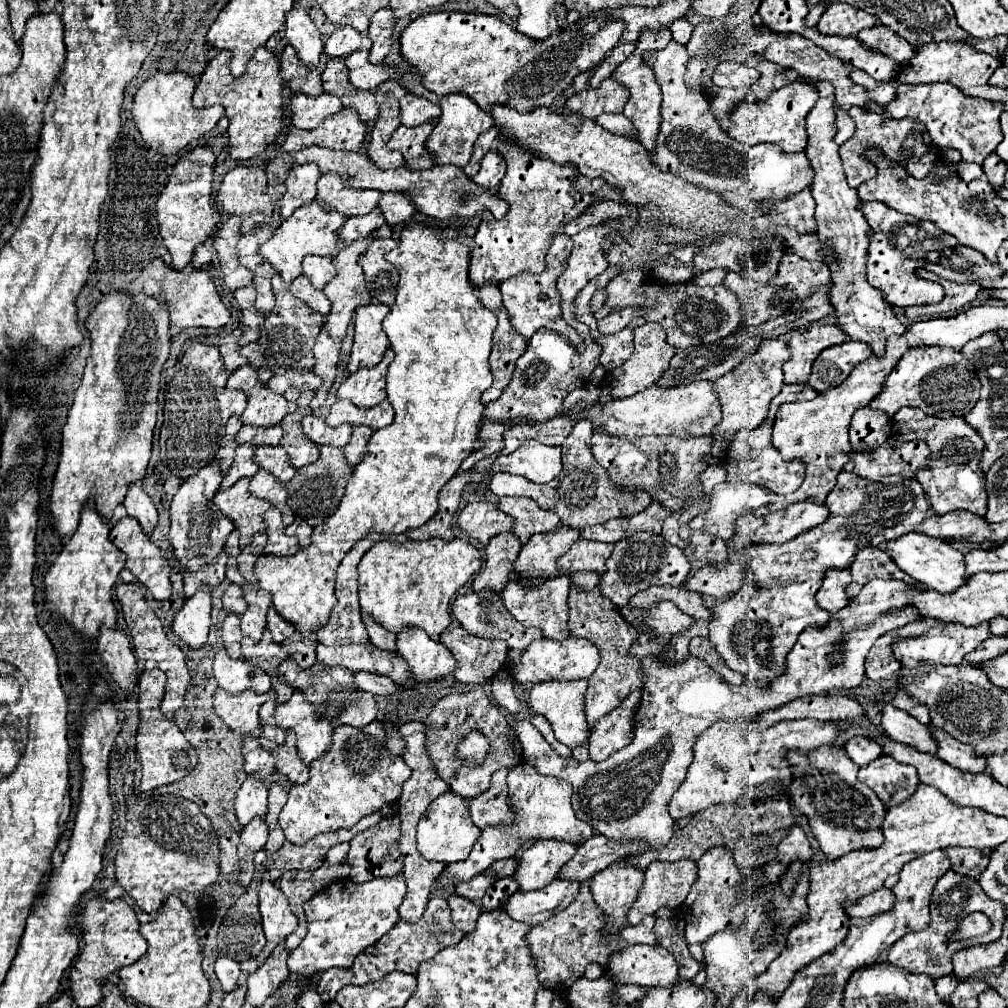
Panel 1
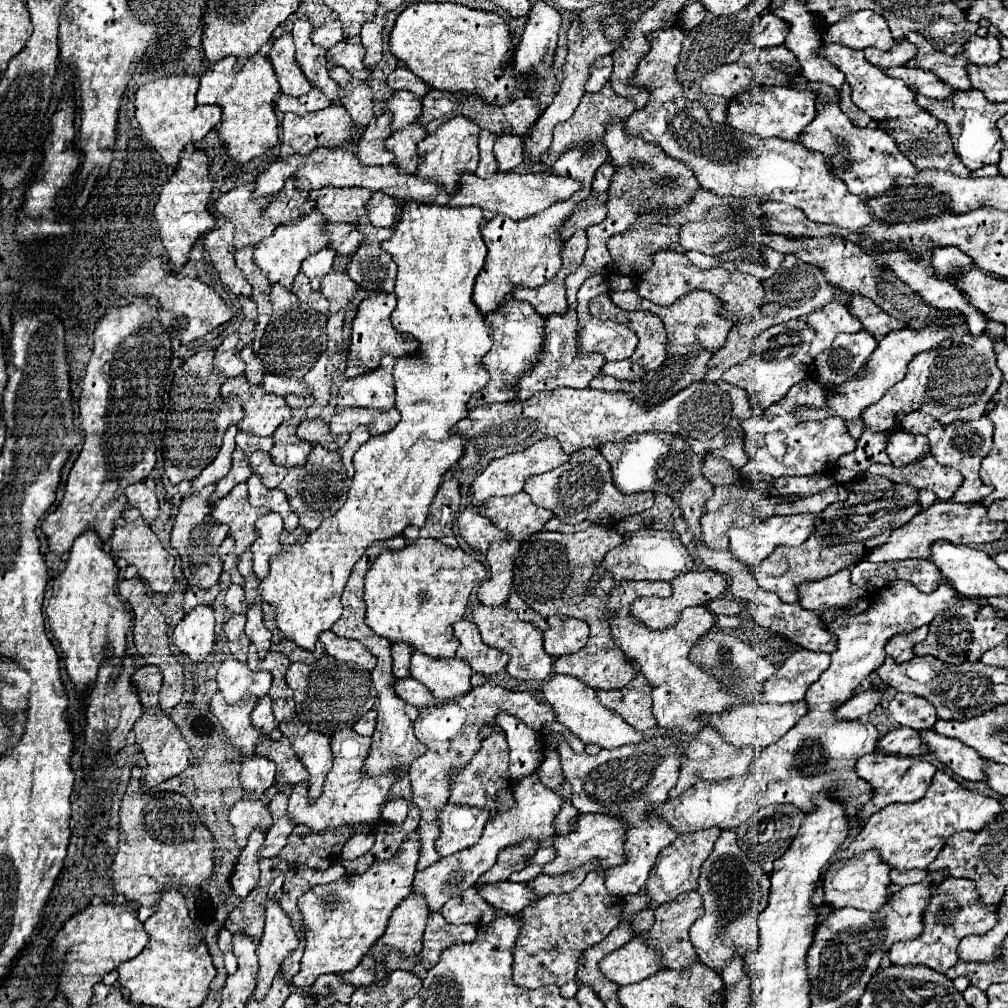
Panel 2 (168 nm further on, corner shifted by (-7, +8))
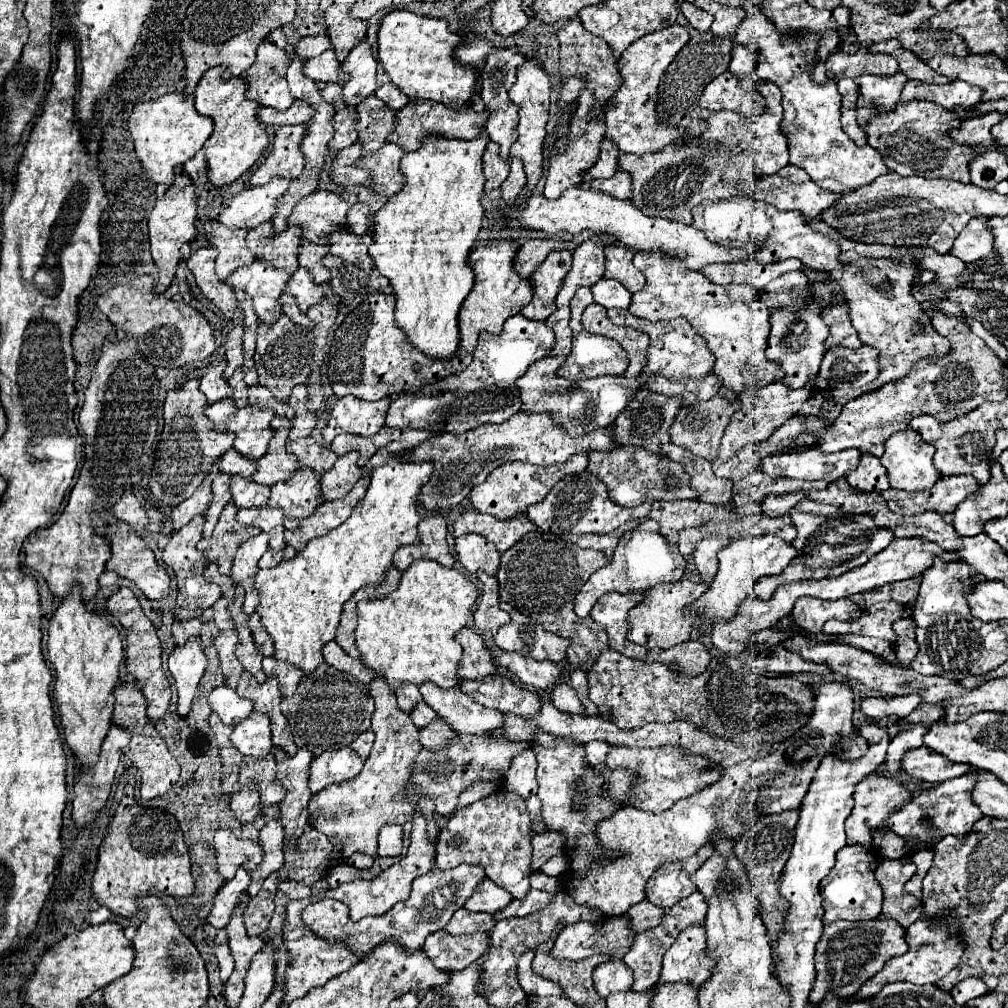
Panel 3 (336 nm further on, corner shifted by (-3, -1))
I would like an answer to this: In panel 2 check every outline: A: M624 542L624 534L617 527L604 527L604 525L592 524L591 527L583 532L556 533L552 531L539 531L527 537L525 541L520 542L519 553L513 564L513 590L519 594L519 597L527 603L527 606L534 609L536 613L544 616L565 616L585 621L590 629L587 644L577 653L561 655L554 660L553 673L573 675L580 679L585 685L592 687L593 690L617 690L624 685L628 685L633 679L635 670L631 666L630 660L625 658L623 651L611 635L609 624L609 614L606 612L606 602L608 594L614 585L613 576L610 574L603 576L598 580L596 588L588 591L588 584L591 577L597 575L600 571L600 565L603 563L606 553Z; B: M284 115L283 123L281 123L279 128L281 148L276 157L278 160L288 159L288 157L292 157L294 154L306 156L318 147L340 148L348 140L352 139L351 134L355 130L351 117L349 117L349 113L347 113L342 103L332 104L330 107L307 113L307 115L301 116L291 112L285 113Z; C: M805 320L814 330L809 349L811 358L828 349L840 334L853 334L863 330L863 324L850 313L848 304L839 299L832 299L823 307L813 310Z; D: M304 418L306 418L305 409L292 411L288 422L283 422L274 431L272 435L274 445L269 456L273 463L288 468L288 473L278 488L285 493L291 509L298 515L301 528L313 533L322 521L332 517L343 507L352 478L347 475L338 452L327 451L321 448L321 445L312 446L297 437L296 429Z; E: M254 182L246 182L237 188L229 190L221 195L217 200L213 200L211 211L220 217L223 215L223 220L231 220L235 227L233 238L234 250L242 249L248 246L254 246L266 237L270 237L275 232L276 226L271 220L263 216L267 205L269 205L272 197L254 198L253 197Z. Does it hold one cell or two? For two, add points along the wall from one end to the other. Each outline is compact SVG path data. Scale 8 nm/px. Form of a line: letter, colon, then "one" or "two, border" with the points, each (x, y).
A: one
B: one
C: one
D: two, border (312, 446), (306, 461), (301, 466), (288, 468)
E: one

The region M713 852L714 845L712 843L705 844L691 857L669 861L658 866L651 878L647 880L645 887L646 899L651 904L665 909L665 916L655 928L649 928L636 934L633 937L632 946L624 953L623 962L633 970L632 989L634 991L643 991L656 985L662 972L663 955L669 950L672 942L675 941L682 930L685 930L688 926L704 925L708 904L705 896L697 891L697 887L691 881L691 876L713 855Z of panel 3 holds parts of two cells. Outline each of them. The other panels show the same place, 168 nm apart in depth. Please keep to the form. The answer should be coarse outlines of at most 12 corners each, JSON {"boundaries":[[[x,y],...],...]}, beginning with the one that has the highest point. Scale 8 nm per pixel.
{"boundaries":[[[714,845],[658,866],[646,899],[667,909],[697,891],[691,876]],[[698,891],[665,909],[661,923],[633,937],[623,962],[632,989],[659,981],[662,958],[688,926],[704,925]]]}

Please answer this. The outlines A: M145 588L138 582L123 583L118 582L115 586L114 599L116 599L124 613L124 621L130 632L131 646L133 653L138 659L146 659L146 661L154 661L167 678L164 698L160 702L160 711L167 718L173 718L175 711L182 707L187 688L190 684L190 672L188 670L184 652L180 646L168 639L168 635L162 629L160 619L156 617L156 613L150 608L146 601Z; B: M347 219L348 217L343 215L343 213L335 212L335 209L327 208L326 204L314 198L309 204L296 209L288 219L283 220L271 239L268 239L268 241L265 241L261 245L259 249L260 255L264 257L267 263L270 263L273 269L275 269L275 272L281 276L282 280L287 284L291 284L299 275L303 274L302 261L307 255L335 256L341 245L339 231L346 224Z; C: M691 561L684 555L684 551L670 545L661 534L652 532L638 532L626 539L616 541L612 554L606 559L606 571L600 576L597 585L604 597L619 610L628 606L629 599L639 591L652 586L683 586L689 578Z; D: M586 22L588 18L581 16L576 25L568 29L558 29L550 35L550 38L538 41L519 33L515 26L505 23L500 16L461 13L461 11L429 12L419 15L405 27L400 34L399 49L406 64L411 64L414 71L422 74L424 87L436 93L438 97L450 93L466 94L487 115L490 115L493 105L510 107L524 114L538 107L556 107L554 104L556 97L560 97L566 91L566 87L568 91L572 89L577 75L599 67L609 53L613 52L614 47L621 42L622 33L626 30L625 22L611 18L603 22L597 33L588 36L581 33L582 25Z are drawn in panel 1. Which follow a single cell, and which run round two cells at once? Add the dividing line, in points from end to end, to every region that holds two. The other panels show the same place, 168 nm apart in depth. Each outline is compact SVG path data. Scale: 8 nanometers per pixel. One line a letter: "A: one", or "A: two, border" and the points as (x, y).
A: one
B: one
C: one
D: one

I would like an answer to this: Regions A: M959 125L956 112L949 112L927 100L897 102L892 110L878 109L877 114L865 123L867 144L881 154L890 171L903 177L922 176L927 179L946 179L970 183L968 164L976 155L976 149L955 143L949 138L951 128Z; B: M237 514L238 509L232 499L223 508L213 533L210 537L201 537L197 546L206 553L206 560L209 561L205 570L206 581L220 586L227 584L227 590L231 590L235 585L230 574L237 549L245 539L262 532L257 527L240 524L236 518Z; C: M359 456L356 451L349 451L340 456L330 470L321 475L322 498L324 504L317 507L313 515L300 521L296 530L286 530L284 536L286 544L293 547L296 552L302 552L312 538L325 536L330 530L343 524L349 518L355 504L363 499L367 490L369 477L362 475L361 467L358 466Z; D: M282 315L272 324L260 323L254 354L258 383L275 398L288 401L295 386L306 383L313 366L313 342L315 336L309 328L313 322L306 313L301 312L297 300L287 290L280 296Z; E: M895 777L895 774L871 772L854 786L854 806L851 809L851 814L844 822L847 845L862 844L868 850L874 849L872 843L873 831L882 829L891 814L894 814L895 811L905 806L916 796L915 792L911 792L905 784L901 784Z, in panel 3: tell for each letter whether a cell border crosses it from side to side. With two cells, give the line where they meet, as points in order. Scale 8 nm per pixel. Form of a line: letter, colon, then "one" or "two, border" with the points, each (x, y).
A: one
B: two, border (209, 563), (214, 562), (221, 573), (229, 576)
C: two, border (362, 475), (343, 497), (324, 501)
D: two, border (282, 313), (284, 312), (295, 323), (308, 328)
E: one

